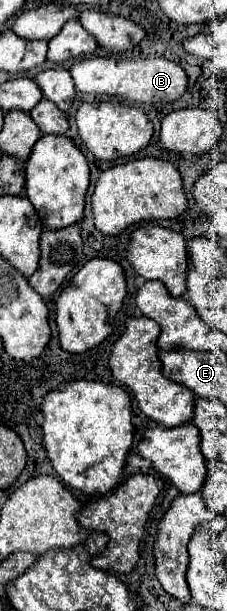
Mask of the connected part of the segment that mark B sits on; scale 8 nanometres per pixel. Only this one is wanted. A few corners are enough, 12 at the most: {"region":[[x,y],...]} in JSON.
{"region":[[105,57],[71,67],[75,89],[129,103],[187,91],[175,61]]}

